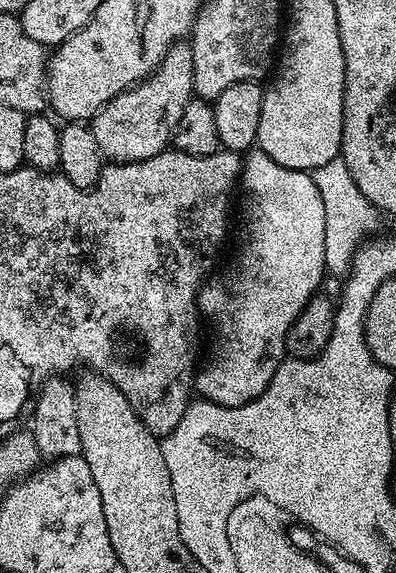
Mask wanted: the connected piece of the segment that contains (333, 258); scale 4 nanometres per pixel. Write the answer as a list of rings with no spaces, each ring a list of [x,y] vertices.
[[[335,158],[328,164],[322,164],[320,168],[311,171],[311,175],[314,185],[321,193],[326,215],[325,271],[331,277],[334,275],[342,278],[351,271],[352,258],[361,244],[374,232],[372,230],[376,226],[379,215],[372,203],[366,201],[358,192],[343,158]]]

